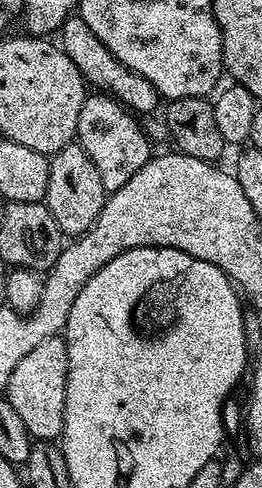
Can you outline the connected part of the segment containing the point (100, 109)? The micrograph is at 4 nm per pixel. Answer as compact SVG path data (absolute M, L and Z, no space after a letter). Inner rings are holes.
M104 94L86 95L83 110L79 110L76 143L95 162L106 193L119 190L134 175L143 170L151 155L151 141L143 124L124 105Z

